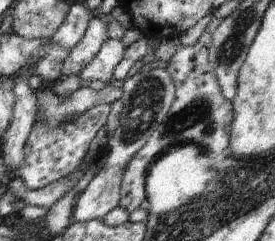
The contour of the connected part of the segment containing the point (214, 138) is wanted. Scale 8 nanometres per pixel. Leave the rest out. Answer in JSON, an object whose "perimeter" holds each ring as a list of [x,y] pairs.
{"perimeter":[[[195,43],[179,47],[166,69],[176,86],[176,99],[163,122],[149,137],[147,144],[135,155],[126,168],[121,190],[120,206],[129,212],[137,210],[147,198],[146,182],[149,166],[154,158],[174,144],[192,142],[213,154],[221,154],[229,145],[234,123],[234,104],[225,98],[215,68],[209,58],[209,49]]]}

